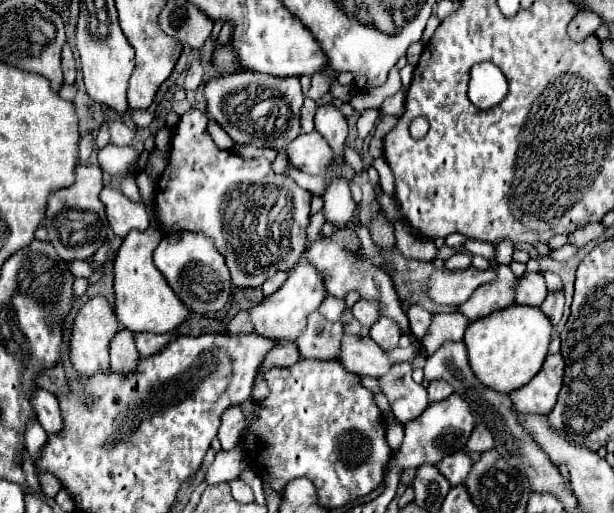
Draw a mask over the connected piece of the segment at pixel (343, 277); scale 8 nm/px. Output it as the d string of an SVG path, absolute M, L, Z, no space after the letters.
M319 238L319 240L315 240L315 242L307 248L307 260L309 260L309 262L317 268L317 272L321 274L327 294L331 294L331 296L335 296L335 298L343 298L347 292L357 290L365 300L375 300L375 302L379 302L379 304L381 304L381 306L379 306L379 314L381 314L381 316L389 316L391 320L399 322L399 330L401 330L403 334L411 334L411 344L413 344L413 348L415 348L417 352L423 352L421 342L413 336L413 332L411 332L411 328L409 328L409 320L407 320L407 316L405 316L405 312L403 312L403 308L401 308L401 300L399 300L399 296L397 296L397 292L395 292L395 288L393 288L393 280L389 278L387 272L383 272L381 268L375 268L375 266L371 264L371 260L367 260L365 264L357 264L353 252L347 252L341 244L333 242L331 238Z

